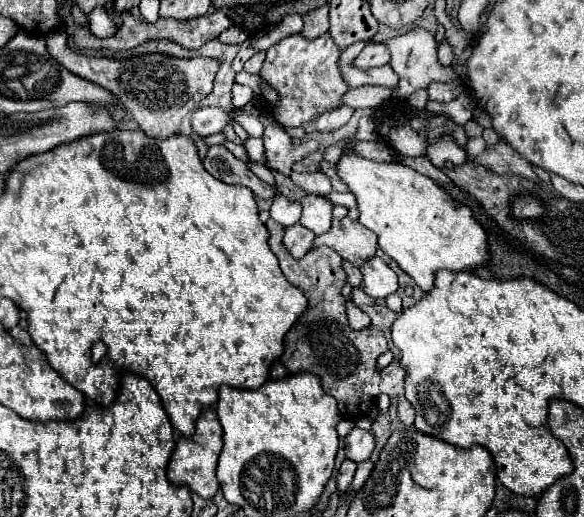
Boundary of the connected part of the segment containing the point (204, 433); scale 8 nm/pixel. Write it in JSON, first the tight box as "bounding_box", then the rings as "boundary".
{"bounding_box":[167,407,223,499],"boundary":[[[209,407],[201,413],[193,437],[181,437],[177,441],[171,461],[167,465],[167,479],[173,485],[189,487],[193,493],[205,499],[213,499],[213,495],[219,491],[219,481],[215,477],[215,471],[217,471],[221,449],[223,449],[223,429],[221,429],[221,423],[217,421],[215,409]]]}

